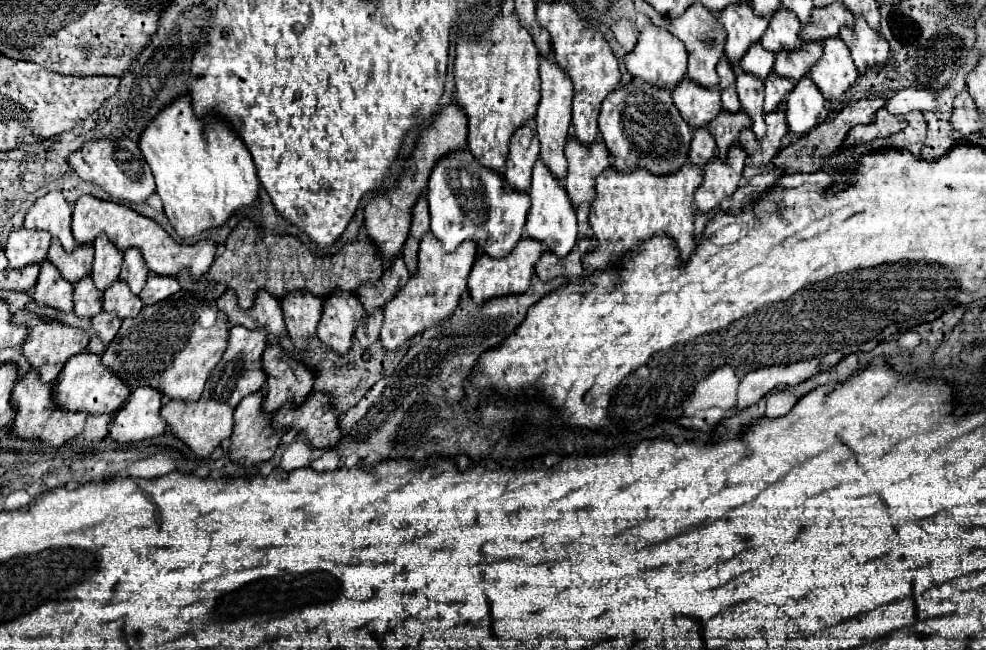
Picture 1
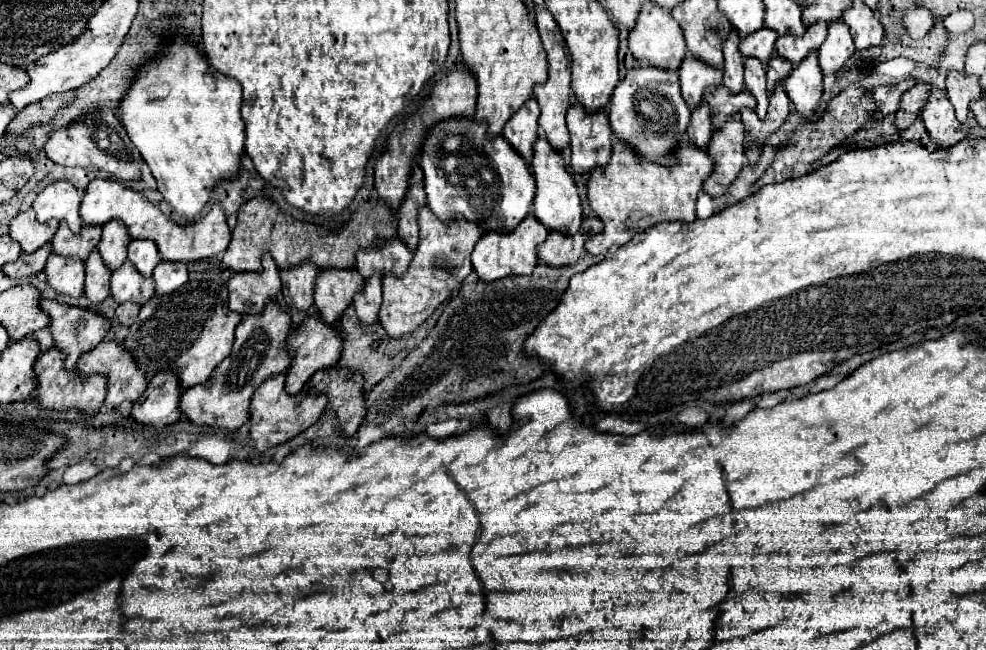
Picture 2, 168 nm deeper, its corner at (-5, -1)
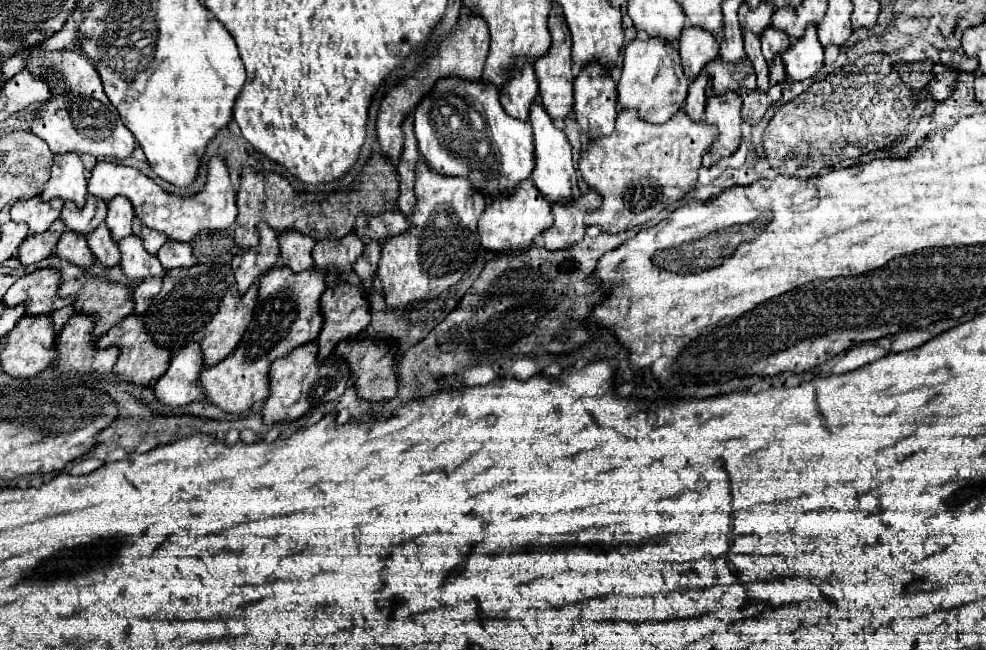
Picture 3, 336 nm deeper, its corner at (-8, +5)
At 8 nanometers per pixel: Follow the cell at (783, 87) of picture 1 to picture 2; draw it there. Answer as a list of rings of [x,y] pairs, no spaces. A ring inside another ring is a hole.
[[[779,55],[771,57],[771,63],[767,63],[767,91],[771,93],[777,81],[783,81],[791,73],[791,63],[787,59],[779,59]]]

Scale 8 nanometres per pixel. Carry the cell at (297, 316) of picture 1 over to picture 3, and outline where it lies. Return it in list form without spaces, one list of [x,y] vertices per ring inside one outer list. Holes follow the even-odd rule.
[[[288,231],[278,235],[280,239],[280,257],[288,269],[300,273],[304,269],[314,269],[312,249],[316,245],[314,239],[300,235],[296,231]]]

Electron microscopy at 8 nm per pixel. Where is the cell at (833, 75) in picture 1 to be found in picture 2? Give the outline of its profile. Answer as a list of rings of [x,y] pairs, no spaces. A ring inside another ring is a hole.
[[[837,19],[829,25],[827,39],[823,41],[823,47],[819,47],[819,65],[823,73],[839,73],[853,53],[855,45],[849,27],[841,19]]]

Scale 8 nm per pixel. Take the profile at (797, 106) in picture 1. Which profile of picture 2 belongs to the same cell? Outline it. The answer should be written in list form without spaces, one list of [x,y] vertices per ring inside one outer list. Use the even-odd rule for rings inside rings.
[[[811,51],[803,63],[793,67],[791,75],[785,79],[785,91],[803,117],[811,117],[817,111],[823,93],[823,73],[817,61],[817,51]]]

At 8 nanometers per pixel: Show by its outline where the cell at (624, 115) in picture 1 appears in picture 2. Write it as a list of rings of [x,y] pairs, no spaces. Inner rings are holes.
[[[633,67],[627,71],[625,79],[619,81],[619,85],[613,91],[611,105],[609,105],[609,121],[613,133],[627,141],[643,159],[649,161],[661,161],[661,163],[673,163],[673,147],[685,139],[685,131],[691,119],[691,109],[681,97],[679,89],[679,73],[677,71],[663,71],[661,67]]]

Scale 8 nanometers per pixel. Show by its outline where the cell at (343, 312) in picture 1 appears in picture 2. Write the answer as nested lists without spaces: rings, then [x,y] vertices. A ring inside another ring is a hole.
[[[355,267],[351,269],[321,269],[315,281],[315,305],[327,323],[335,323],[347,305],[353,303],[353,295],[363,287],[363,279]]]

